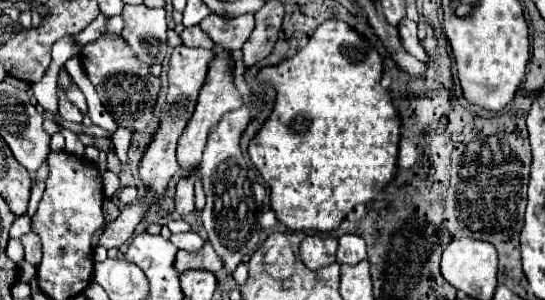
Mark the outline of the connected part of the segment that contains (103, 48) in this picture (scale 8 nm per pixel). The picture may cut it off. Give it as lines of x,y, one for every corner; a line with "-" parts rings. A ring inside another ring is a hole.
107,17
105,33
93,43
85,45
79,53
79,59
89,81
95,85
103,107
107,107
107,113
115,119
115,123
131,131
145,131
155,115
153,109
163,83
149,71
149,65
139,61
139,57
125,43
121,37
121,21
121,17

